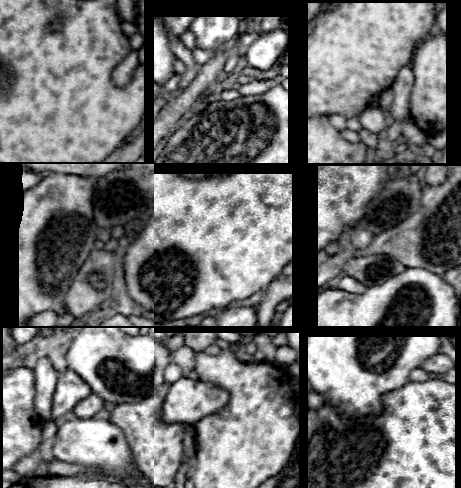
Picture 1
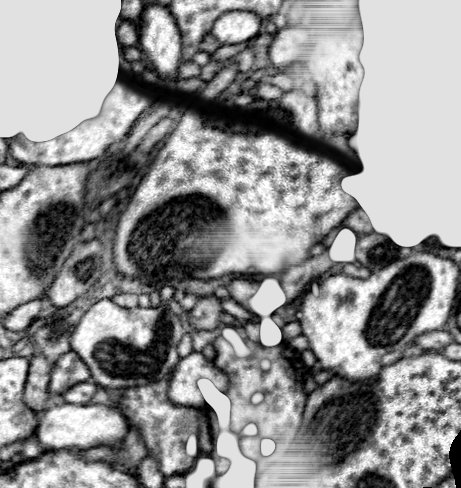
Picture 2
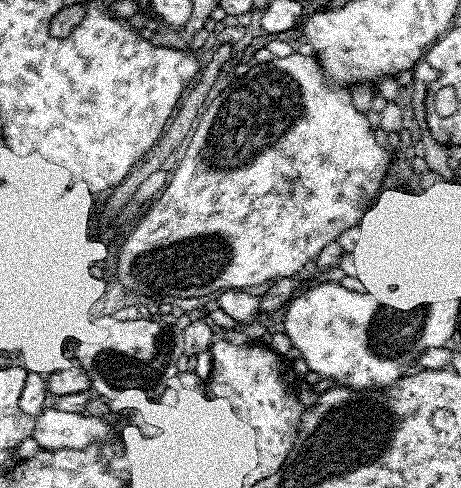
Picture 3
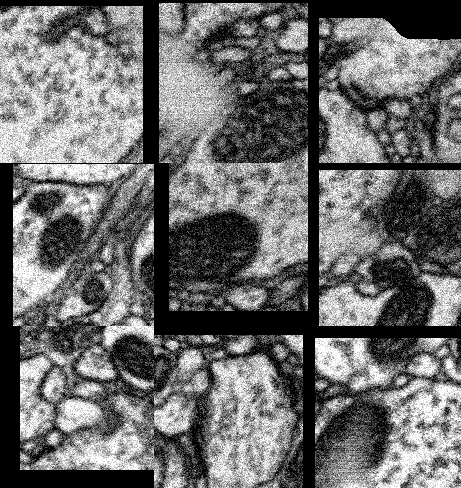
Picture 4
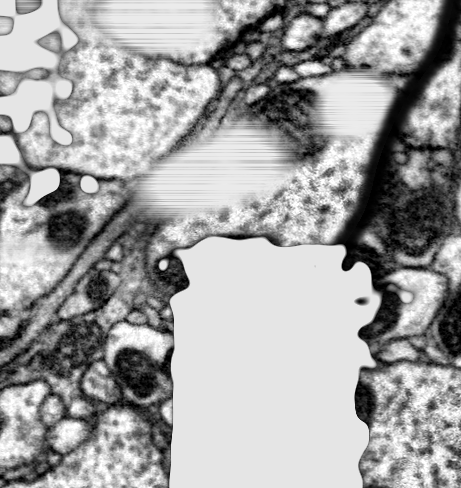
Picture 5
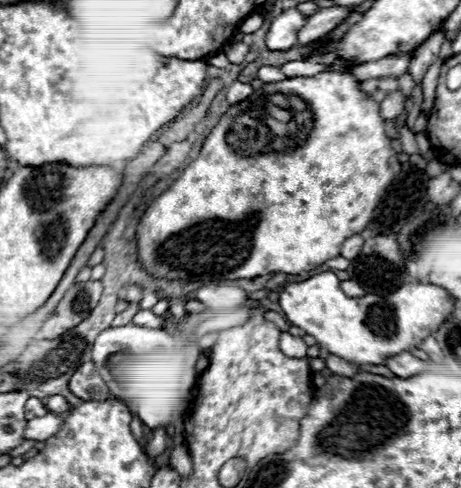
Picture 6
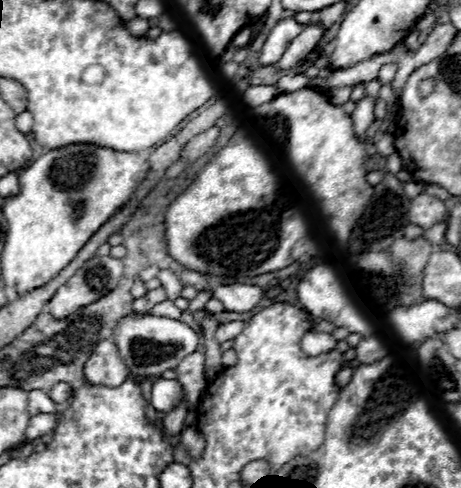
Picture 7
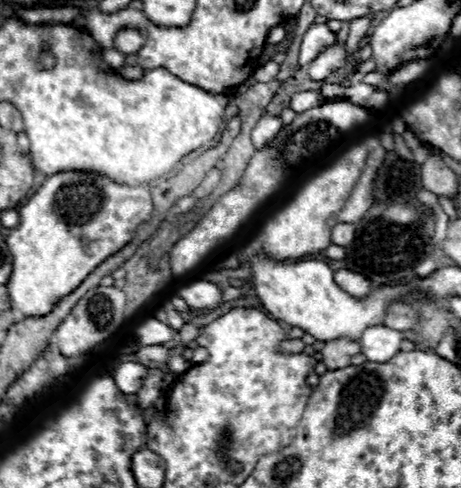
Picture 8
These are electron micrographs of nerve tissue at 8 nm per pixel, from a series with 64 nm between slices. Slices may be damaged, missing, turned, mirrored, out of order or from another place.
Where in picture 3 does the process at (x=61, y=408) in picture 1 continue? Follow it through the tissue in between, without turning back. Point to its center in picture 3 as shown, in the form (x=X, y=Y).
(x=69, y=379)

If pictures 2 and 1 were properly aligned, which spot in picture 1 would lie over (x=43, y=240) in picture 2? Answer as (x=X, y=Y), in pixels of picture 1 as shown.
(x=58, y=244)

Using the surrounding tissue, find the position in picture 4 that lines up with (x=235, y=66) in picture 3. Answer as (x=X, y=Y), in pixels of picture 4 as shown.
(x=240, y=82)

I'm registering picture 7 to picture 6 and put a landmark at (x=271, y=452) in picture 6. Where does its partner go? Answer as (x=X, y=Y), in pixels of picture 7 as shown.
(x=297, y=457)

